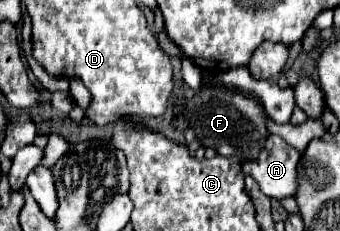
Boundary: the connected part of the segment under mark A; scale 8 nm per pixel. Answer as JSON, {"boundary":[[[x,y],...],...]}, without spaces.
{"boundary":[[[271,135],[257,159],[243,161],[243,173],[251,175],[267,197],[293,197],[297,187],[297,163],[301,153],[281,137]]]}

